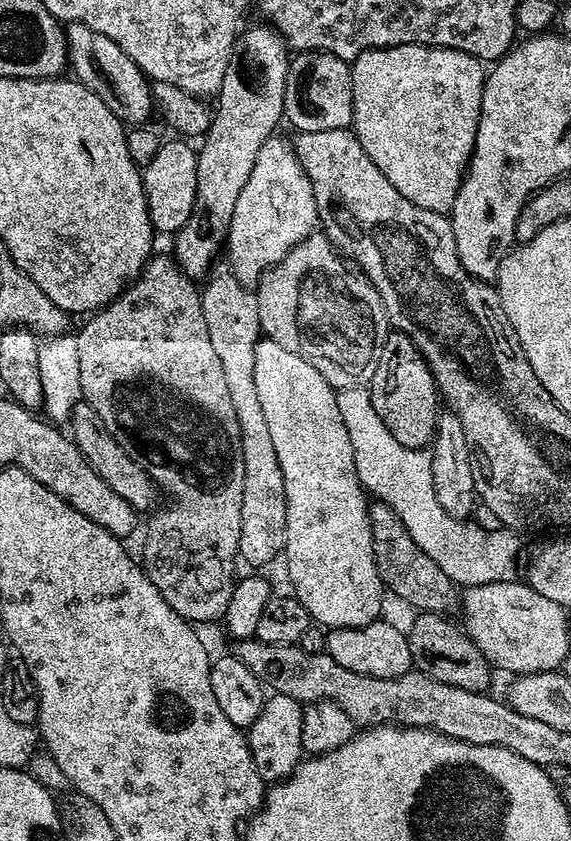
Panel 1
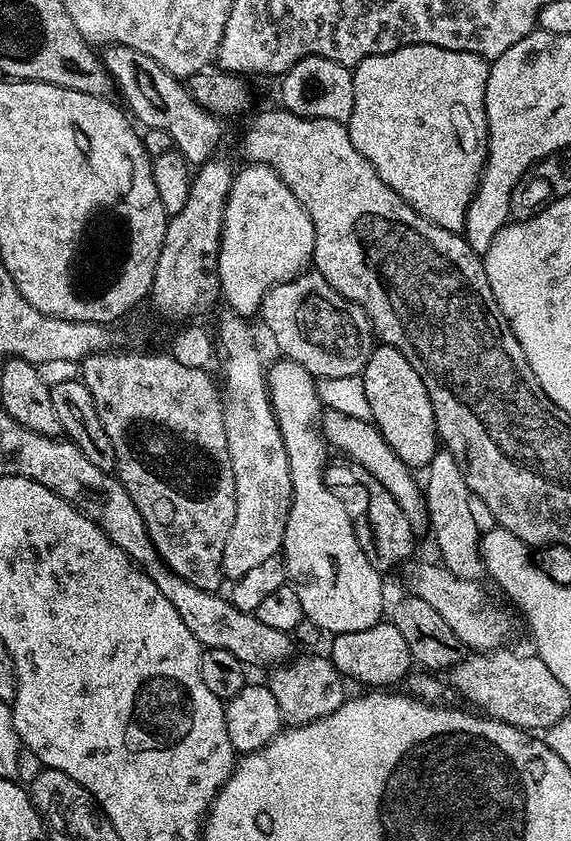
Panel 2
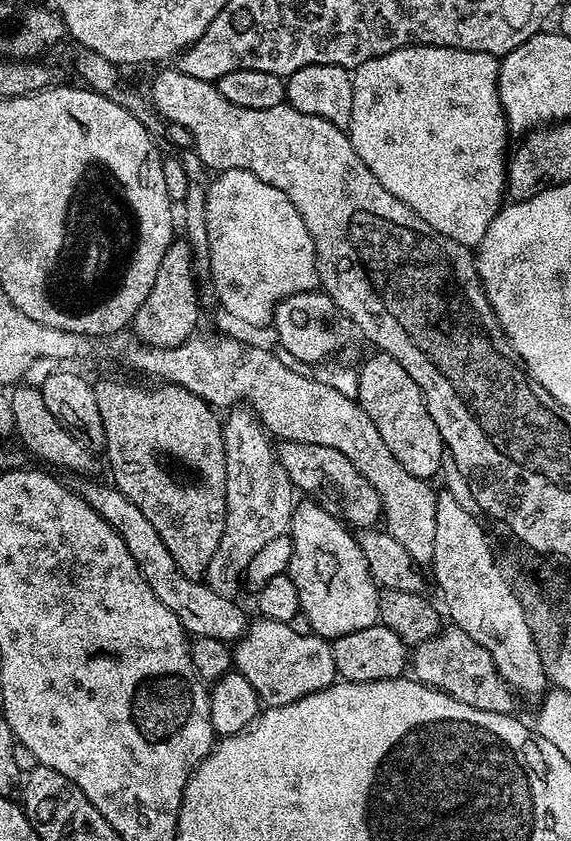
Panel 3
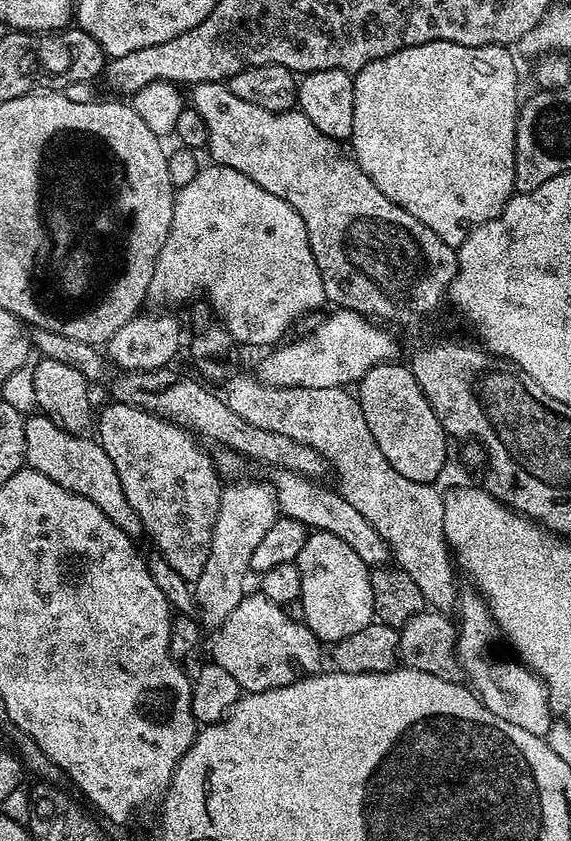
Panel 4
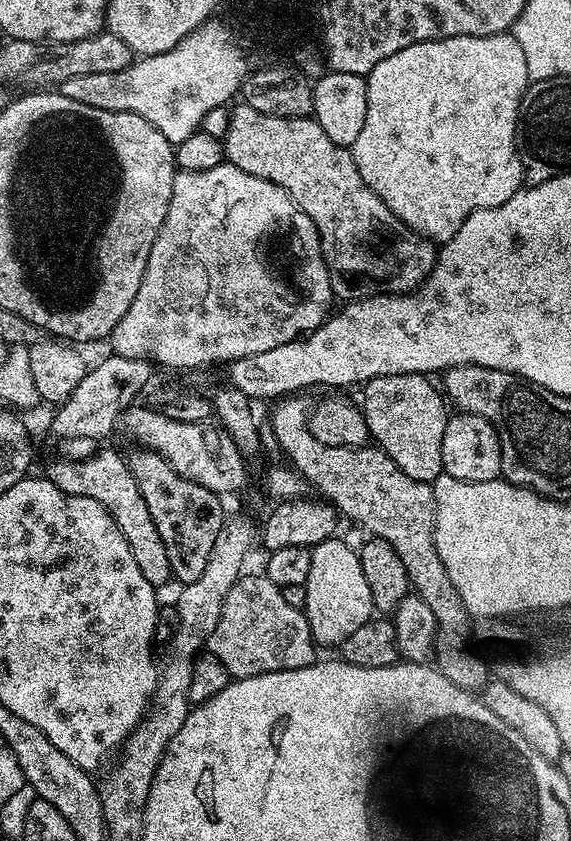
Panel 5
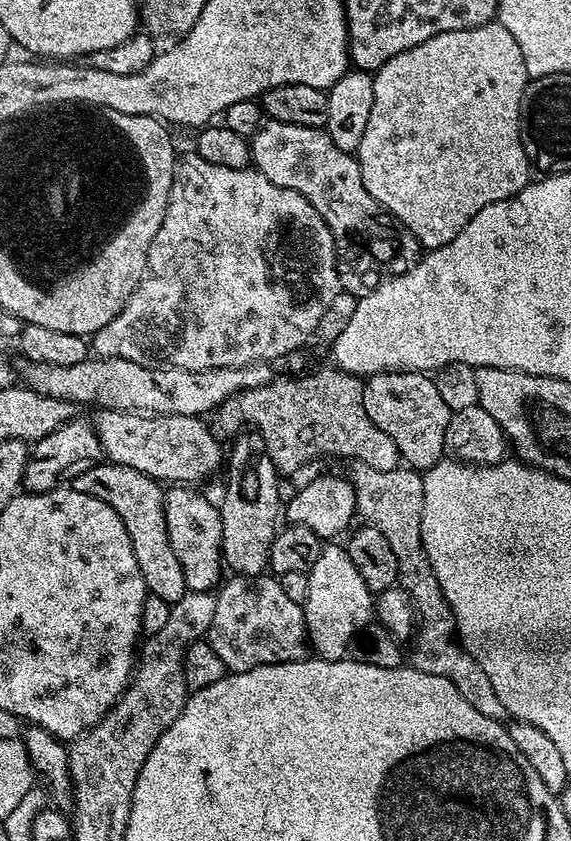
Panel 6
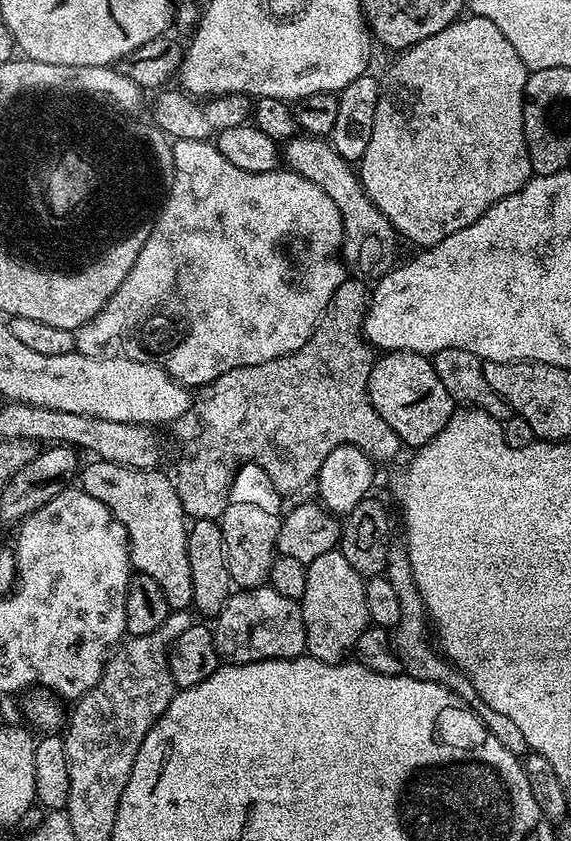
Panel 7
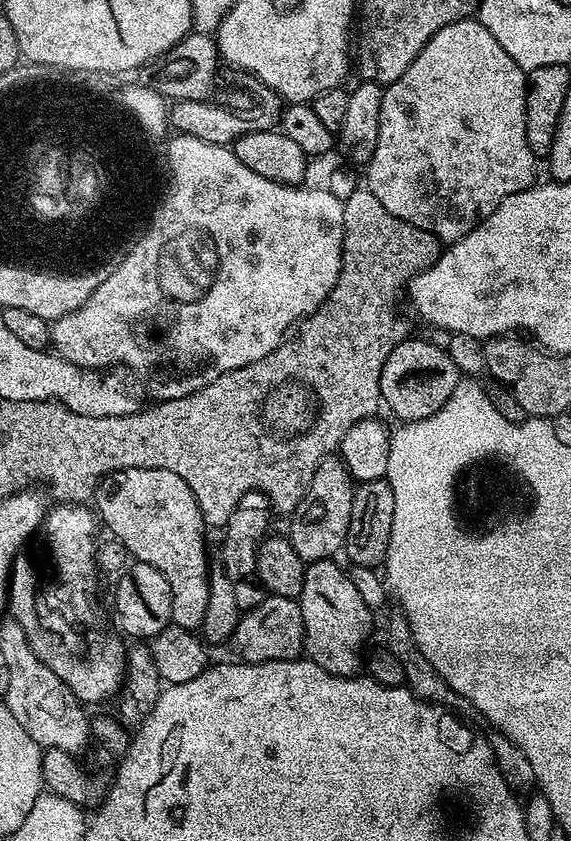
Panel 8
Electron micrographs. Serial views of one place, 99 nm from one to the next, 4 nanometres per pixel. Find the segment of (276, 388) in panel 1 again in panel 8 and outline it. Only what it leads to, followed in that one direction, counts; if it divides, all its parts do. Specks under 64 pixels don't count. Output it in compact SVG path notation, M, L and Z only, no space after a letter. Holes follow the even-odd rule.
M335 559L313 560L304 569L304 581L302 582L302 594L298 597L302 610L302 622L304 623L304 652L307 659L313 660L322 670L326 670L335 676L355 676L361 671L362 657L365 655L364 643L372 632L373 609L368 608L362 600L362 594L358 592L349 573L336 565Z

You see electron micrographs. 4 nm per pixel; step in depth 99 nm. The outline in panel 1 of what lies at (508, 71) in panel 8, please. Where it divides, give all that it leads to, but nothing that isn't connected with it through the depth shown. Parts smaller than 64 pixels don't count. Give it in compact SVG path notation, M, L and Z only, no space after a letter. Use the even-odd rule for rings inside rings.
M403 44L366 50L350 67L351 127L370 162L414 206L451 213L476 150L485 65L462 50Z

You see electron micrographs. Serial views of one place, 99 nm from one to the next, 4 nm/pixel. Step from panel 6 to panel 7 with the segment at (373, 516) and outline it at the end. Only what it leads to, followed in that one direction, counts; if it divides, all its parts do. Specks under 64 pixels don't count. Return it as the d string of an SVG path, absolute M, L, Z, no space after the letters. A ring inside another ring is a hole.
M389 559L386 577L390 584L394 586L394 591L398 594L398 602L401 606L401 618L394 627L394 643L398 658L404 667L403 675L446 686L446 690L453 692L488 727L490 734L494 734L494 738L498 738L498 742L502 742L502 746L506 746L506 750L510 750L510 754L521 758L527 756L530 749L526 738L522 734L522 729L511 718L506 718L506 714L502 714L498 710L490 710L490 706L486 706L486 702L482 702L478 690L474 690L474 682L470 682L468 675L438 651L437 645L430 635L428 611L422 600L422 594L414 582L414 574L408 559Z

